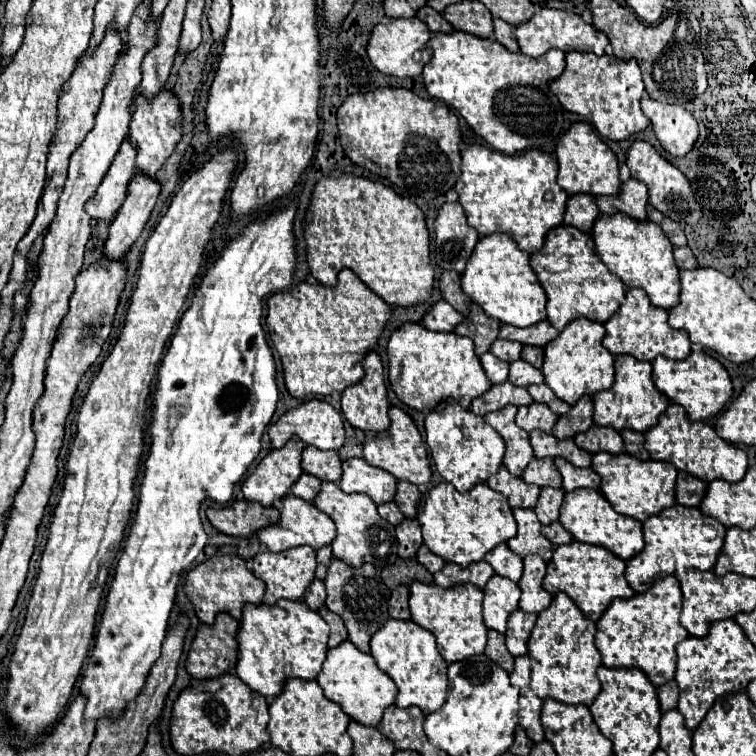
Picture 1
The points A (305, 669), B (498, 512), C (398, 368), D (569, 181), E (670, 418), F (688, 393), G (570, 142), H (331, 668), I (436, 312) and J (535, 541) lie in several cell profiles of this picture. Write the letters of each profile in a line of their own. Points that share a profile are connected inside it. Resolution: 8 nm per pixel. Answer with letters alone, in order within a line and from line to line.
A
B
C
D G
E
F
H
I
J

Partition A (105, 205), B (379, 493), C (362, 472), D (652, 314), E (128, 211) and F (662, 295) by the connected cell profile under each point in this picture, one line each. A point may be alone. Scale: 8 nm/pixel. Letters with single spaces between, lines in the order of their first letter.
A
B C
D
E
F

